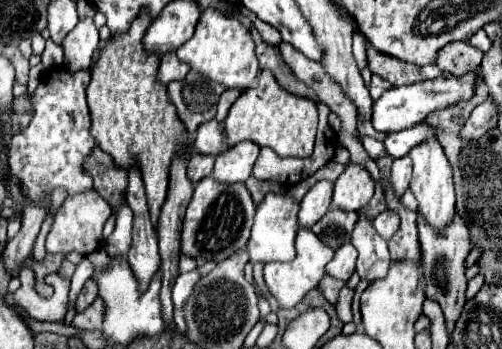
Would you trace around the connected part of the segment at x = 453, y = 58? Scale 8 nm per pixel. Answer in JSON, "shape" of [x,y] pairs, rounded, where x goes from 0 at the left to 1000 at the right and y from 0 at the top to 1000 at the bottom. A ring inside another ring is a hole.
{"shape":[[[906,120],[902,132],[878,143],[878,166],[871,166],[871,189],[902,218],[922,218],[934,206],[954,212],[958,166],[962,166],[958,143],[934,132],[930,120]]]}

